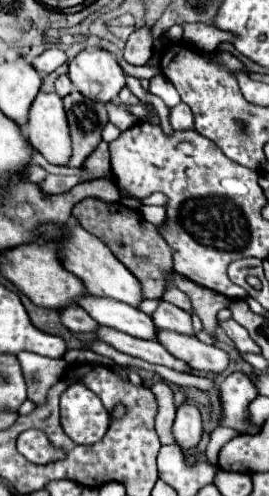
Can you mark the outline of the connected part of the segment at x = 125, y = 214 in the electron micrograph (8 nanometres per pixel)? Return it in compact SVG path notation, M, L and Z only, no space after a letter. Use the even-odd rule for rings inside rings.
M84 199L80 201L74 209L72 209L72 217L94 237L98 237L102 243L108 245L108 249L118 257L118 261L122 261L142 283L144 287L144 297L146 299L158 299L164 295L164 291L174 285L178 289L182 289L190 301L192 307L196 309L198 317L204 323L204 329L211 335L214 335L218 321L216 321L216 313L224 307L228 307L230 299L226 299L224 295L212 293L210 289L204 289L200 285L196 285L194 281L188 281L188 277L178 275L172 267L172 249L170 245L164 241L164 237L160 237L160 231L148 223L142 213L138 209L130 209L122 203L106 203L102 199Z

